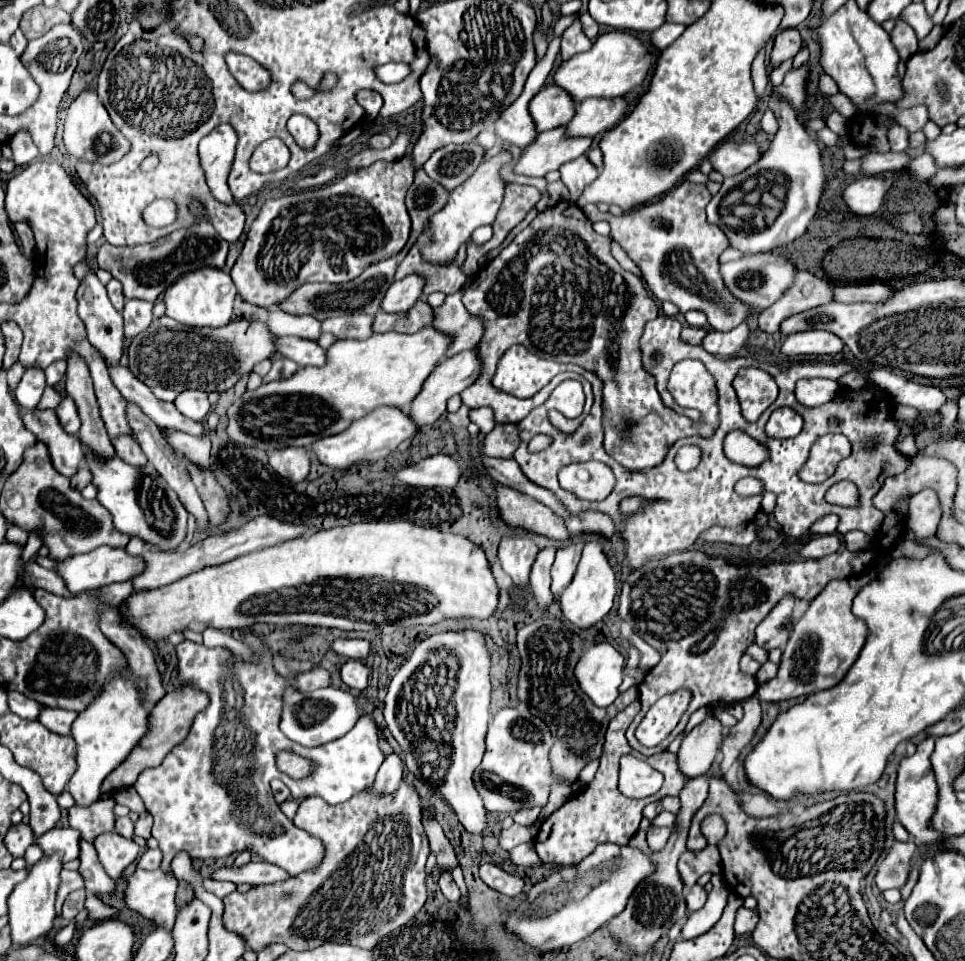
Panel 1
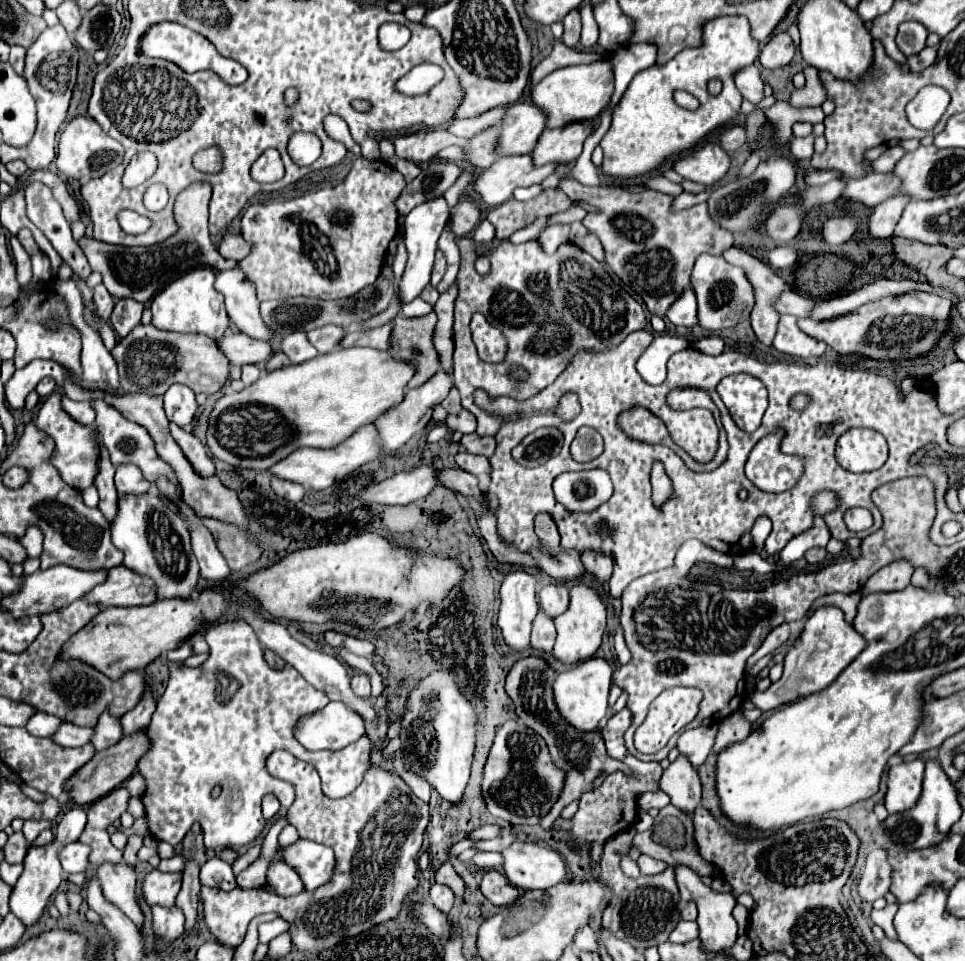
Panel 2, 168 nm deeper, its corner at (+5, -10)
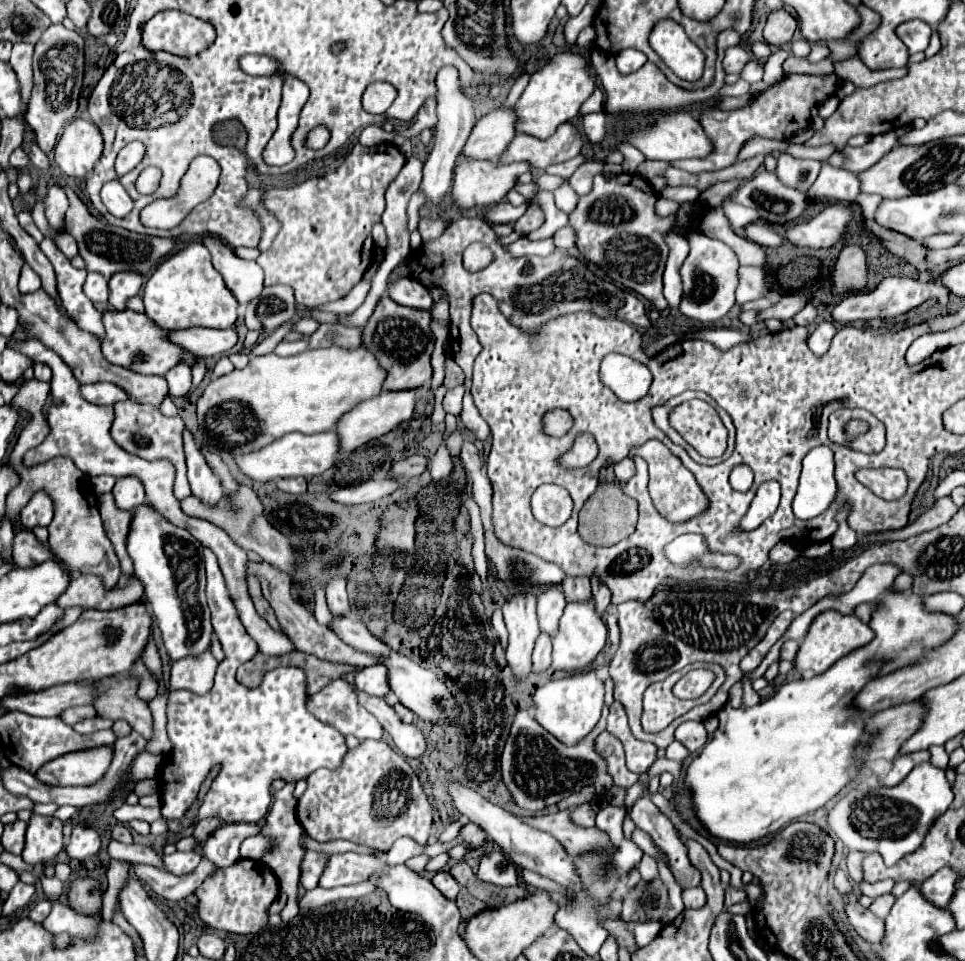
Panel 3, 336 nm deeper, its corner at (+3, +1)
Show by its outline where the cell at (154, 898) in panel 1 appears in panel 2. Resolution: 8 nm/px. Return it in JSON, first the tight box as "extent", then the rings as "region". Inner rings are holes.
{"extent":[142,871,182,907],"region":[[[150,871],[146,879],[142,881],[142,897],[144,901],[154,907],[172,907],[176,893],[180,891],[182,885],[182,873],[160,873],[160,871]]]}

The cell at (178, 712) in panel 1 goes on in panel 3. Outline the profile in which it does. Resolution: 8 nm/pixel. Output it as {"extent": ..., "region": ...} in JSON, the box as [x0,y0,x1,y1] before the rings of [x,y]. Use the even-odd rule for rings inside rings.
{"extent":[36,746,112,786],"region":[[[108,746],[70,752],[36,770],[36,778],[48,786],[90,786],[108,770],[112,750]]]}

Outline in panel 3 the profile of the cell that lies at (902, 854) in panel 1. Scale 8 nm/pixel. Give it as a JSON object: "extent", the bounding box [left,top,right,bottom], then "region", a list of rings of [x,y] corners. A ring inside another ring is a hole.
{"extent":[846,852,862,882],"region":[[[848,852],[846,856],[846,866],[848,866],[848,874],[854,882],[862,882],[862,852]]]}

